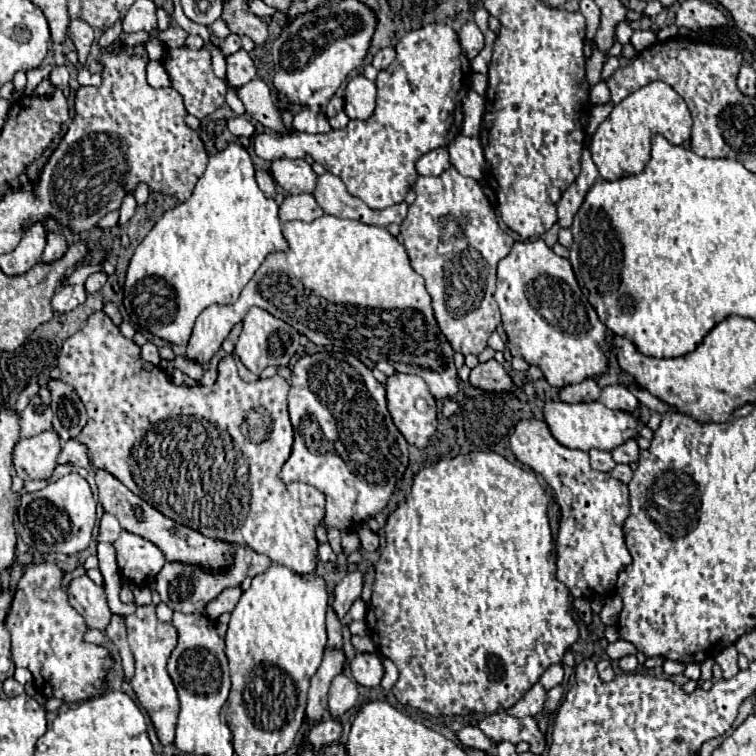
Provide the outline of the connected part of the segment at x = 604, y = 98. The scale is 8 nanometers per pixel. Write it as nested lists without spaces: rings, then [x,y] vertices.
[[[598,82],[592,90],[590,90],[590,100],[592,104],[606,104],[610,100],[610,92],[606,82]]]

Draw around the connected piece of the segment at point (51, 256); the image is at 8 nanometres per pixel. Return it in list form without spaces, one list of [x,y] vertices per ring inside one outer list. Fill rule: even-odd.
[[[48,232],[46,250],[44,250],[44,254],[42,254],[42,260],[44,260],[44,262],[52,262],[52,260],[60,258],[66,250],[68,250],[68,244],[66,244],[64,234],[60,234],[60,232]]]

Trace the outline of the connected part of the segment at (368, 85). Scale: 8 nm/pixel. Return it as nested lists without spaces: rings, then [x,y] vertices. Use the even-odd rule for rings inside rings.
[[[358,74],[348,82],[344,98],[346,98],[344,112],[348,114],[348,118],[366,120],[372,116],[376,106],[376,84],[366,76]]]

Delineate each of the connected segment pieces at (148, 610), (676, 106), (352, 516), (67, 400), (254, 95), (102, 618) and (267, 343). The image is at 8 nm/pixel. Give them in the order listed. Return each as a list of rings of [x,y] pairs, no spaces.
[[[152,604],[150,606],[138,606],[134,614],[124,616],[124,622],[126,622],[126,630],[128,630],[130,650],[132,650],[134,662],[136,662],[136,672],[132,678],[128,678],[128,682],[130,682],[132,690],[136,692],[140,704],[150,714],[160,742],[166,746],[174,740],[174,728],[176,728],[178,710],[180,710],[176,688],[174,688],[172,678],[166,670],[166,662],[168,662],[168,658],[170,658],[170,654],[178,642],[178,632],[170,622],[160,622],[156,618]]]
[[[650,82],[644,88],[632,92],[620,104],[614,106],[610,116],[598,126],[592,136],[590,152],[592,160],[604,180],[620,180],[624,176],[640,174],[650,158],[652,134],[662,134],[670,144],[682,144],[690,138],[692,118],[682,96],[678,96],[664,82]]]
[[[346,352],[302,356],[292,368],[288,412],[294,426],[294,448],[282,466],[282,480],[306,482],[326,494],[326,526],[354,530],[360,522],[370,518],[370,514],[378,514],[390,500],[394,484],[408,466],[408,442],[394,426],[386,406],[384,386],[372,376],[372,370]]]
[[[50,380],[48,388],[52,392],[52,408],[54,408],[54,432],[62,442],[76,438],[86,426],[86,408],[80,402],[74,388],[60,380]]]
[[[252,80],[250,88],[240,88],[238,90],[240,100],[244,102],[248,114],[260,122],[264,128],[278,132],[278,134],[286,134],[286,126],[278,114],[278,108],[272,100],[270,88],[262,82],[262,80]]]
[[[86,574],[70,580],[68,602],[78,614],[84,616],[88,628],[104,630],[112,618],[112,612],[106,604],[104,588],[96,586]]]
[[[250,308],[242,320],[242,334],[238,338],[234,352],[250,372],[260,374],[266,366],[288,366],[290,358],[298,350],[298,340],[300,340],[300,334],[292,326],[274,318],[262,308]]]

